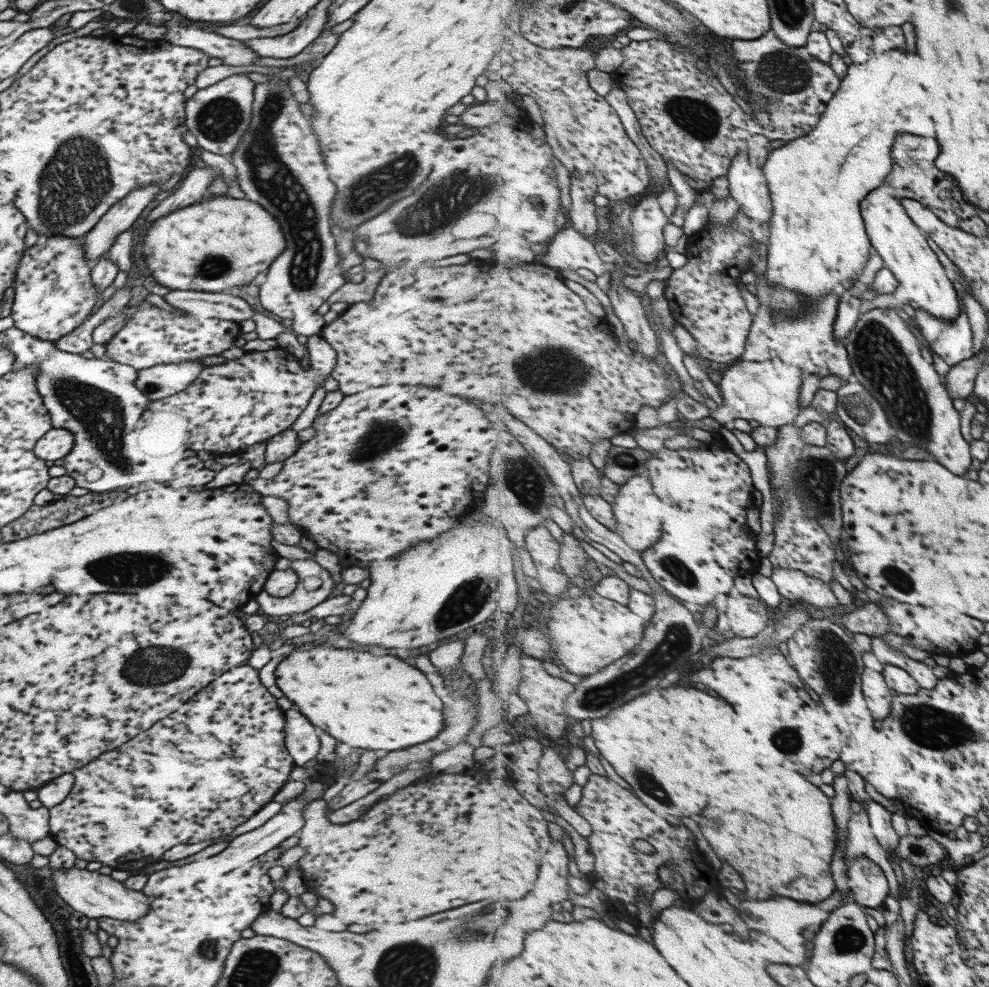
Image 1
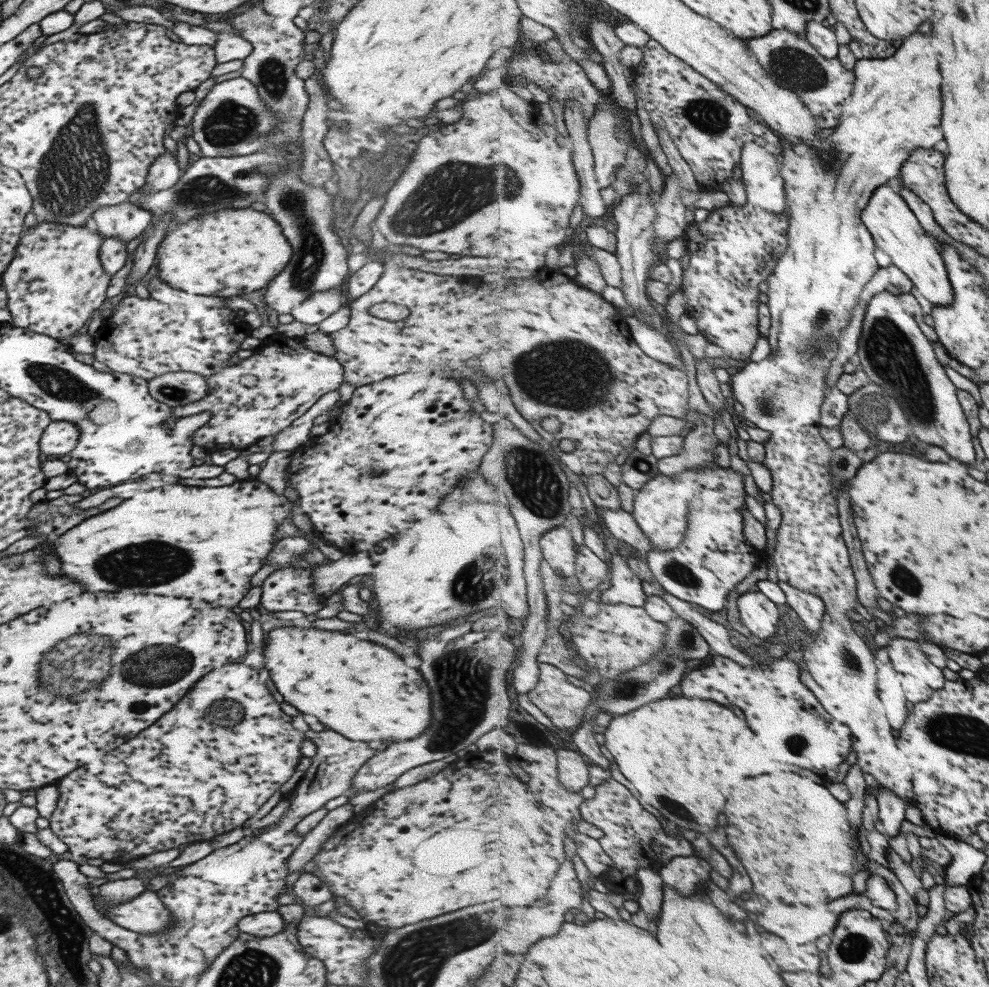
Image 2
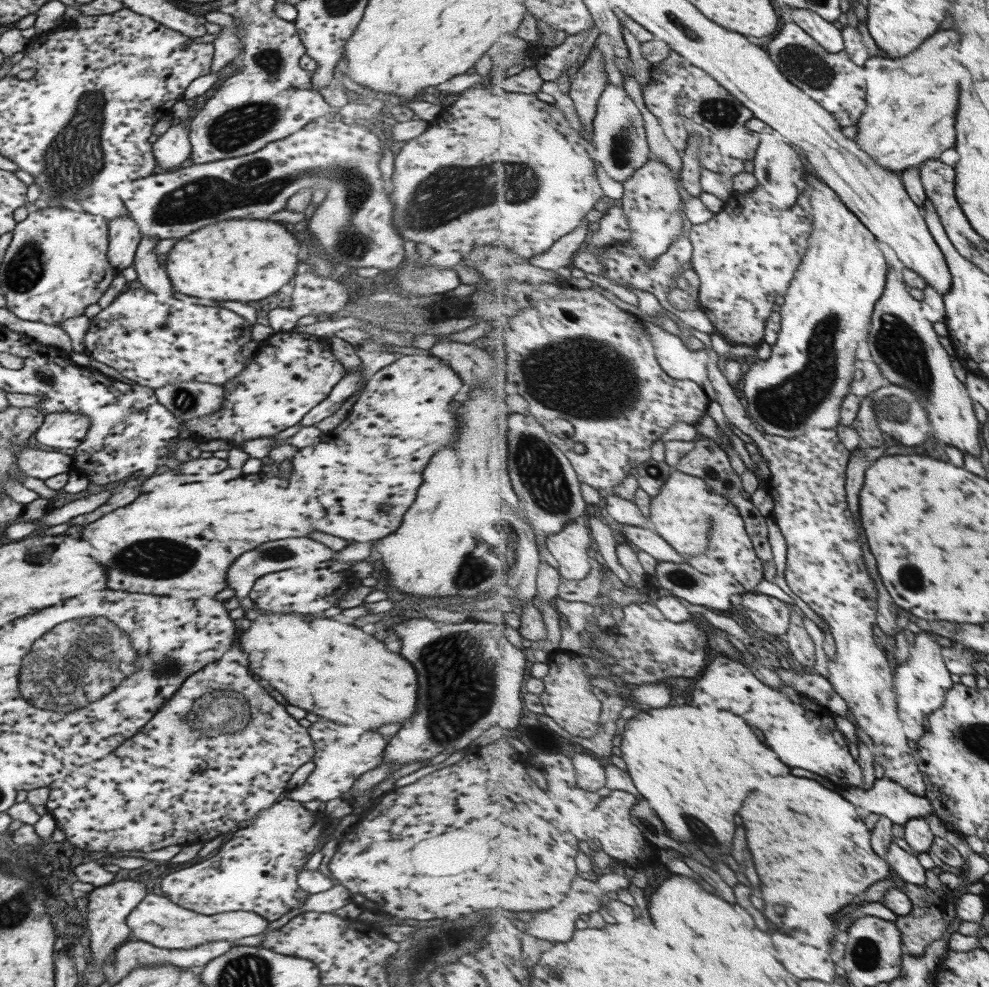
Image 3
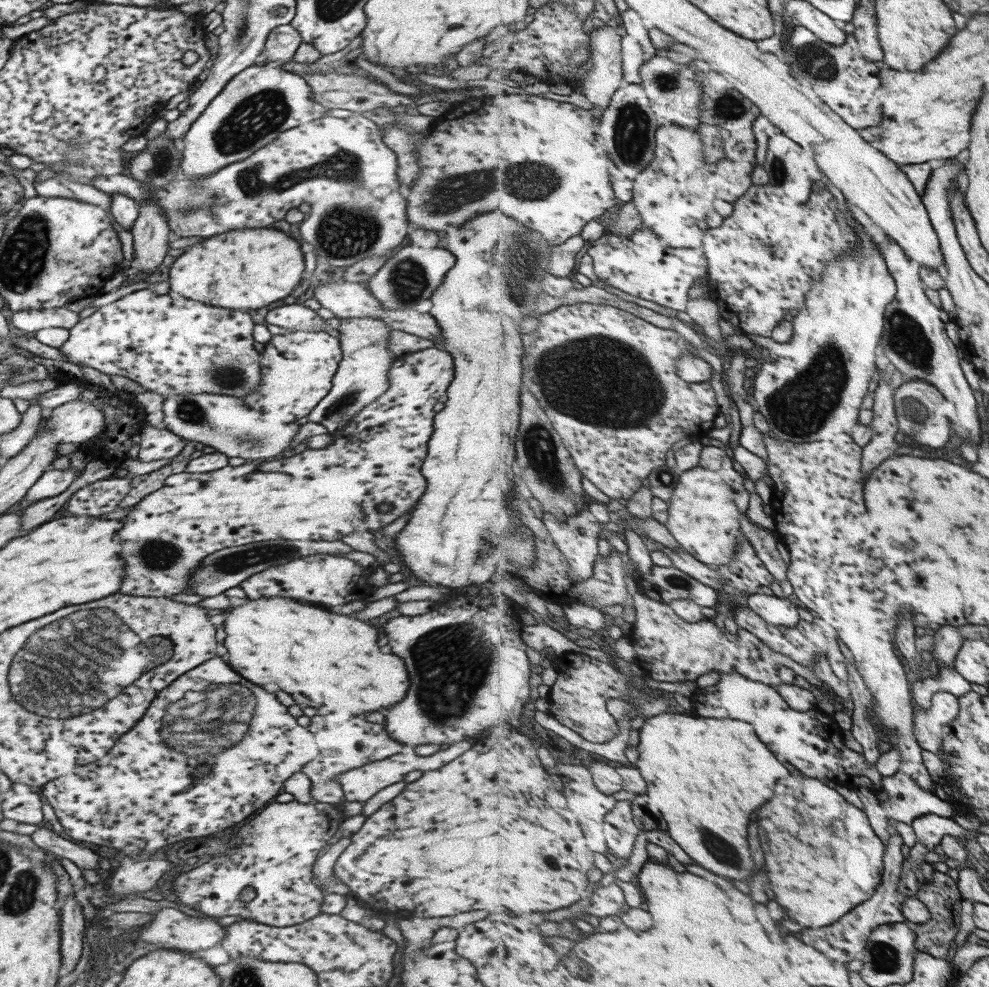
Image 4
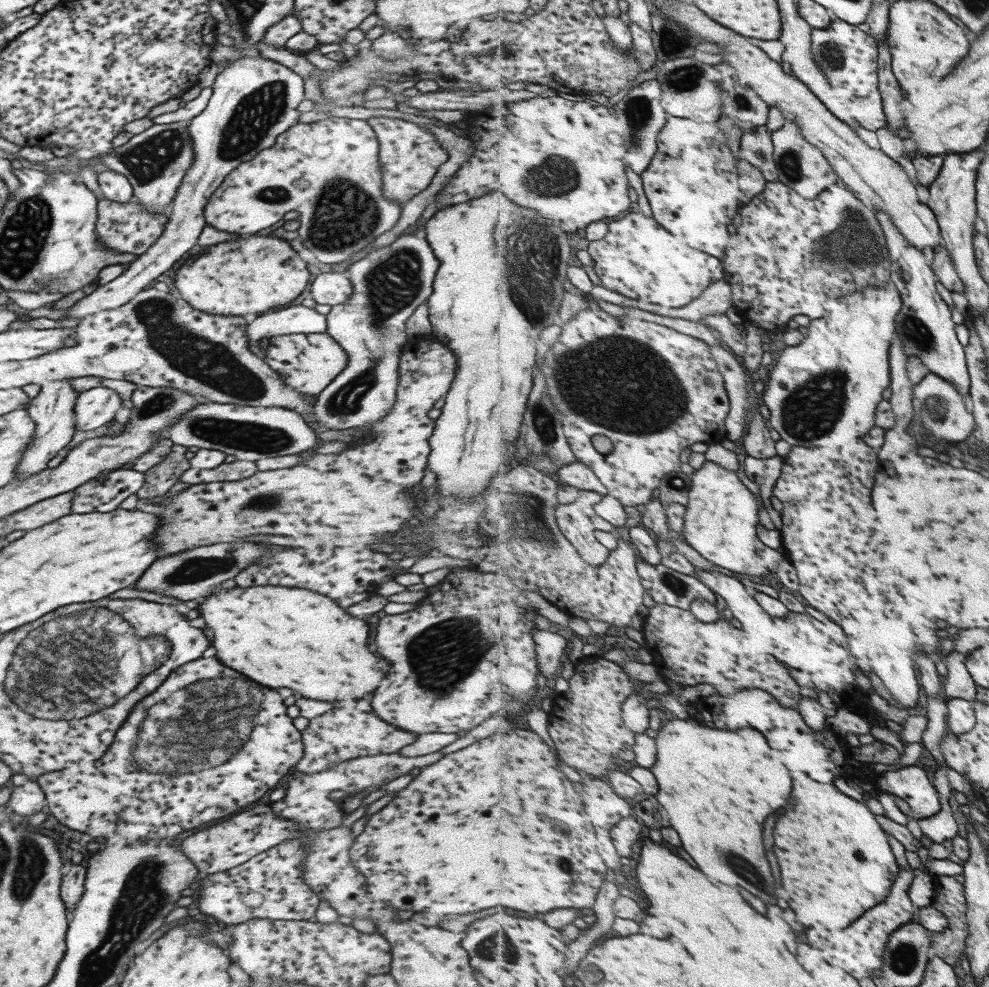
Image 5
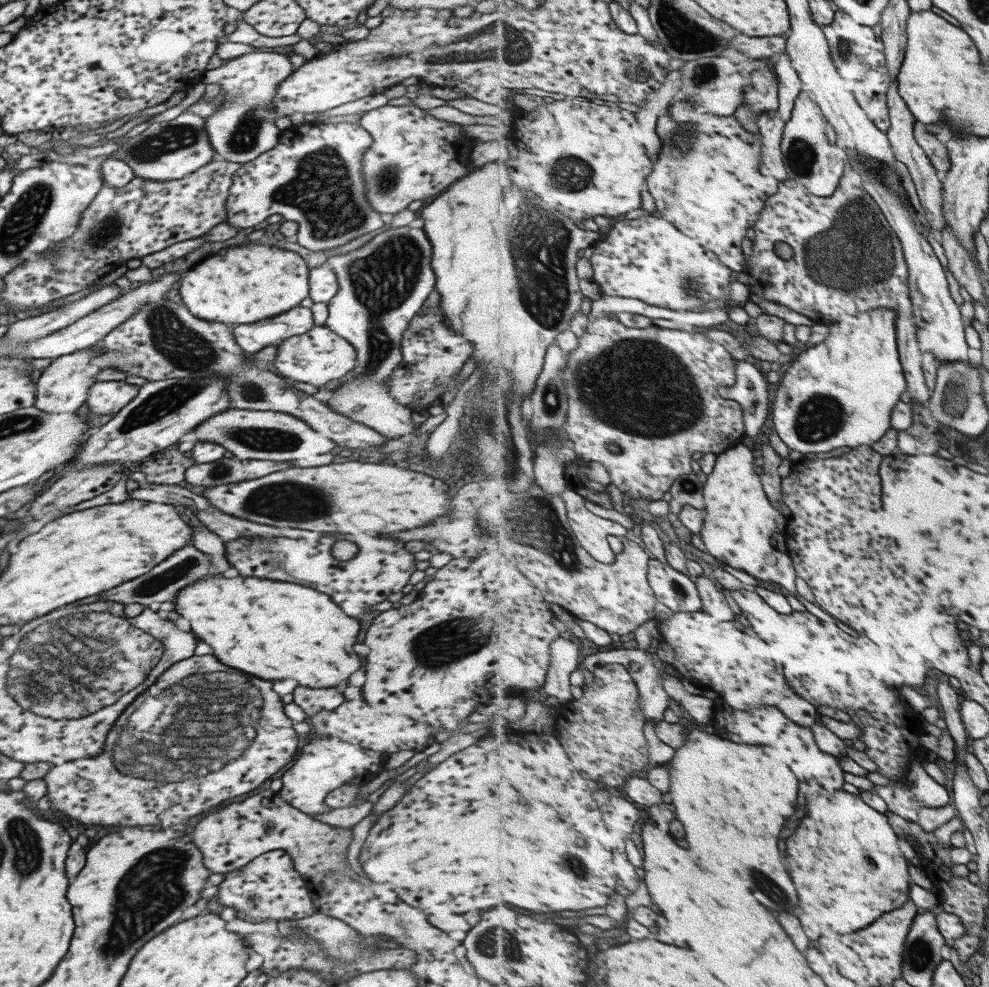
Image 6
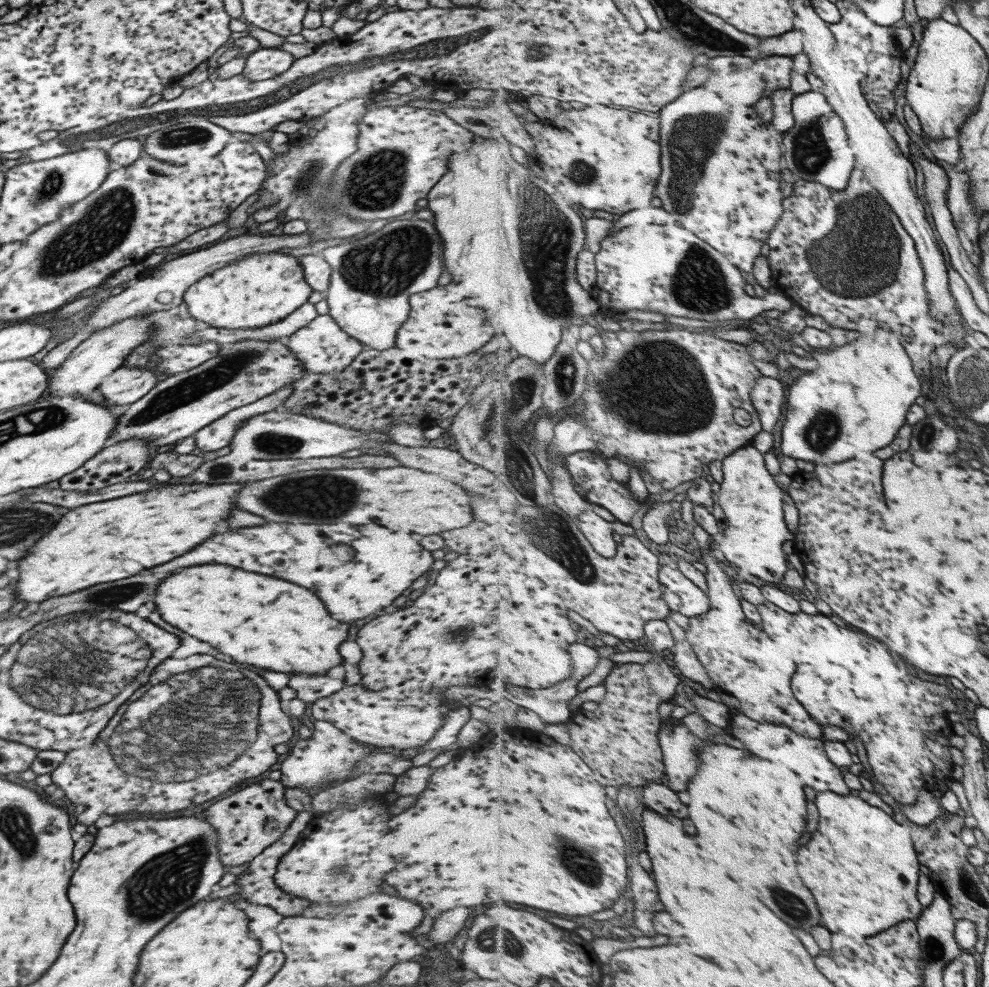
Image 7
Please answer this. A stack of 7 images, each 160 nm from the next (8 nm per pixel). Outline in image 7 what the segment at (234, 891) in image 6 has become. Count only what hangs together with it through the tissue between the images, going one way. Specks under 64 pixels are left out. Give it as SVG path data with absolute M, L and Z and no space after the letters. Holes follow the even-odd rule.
M312 811L297 812L293 820L288 824L287 828L285 828L282 836L275 840L275 842L272 842L269 846L266 846L259 854L257 854L257 856L255 856L255 858L252 858L249 861L247 869L237 875L234 883L241 886L237 894L240 894L243 900L246 900L249 904L269 906L269 908L272 908L277 914L281 914L283 917L300 915L303 908L310 906L308 900L291 896L290 894L279 890L277 885L273 882L272 876L275 874L279 858L291 848L296 841L296 838L301 833L301 830L305 828L306 824L313 816Z

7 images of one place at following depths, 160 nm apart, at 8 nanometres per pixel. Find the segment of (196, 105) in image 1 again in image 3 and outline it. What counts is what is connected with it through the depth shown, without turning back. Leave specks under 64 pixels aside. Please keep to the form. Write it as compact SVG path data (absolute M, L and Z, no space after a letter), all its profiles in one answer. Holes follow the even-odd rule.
M234 72L220 82L215 93L191 117L188 129L189 160L192 164L203 164L252 154L265 144L289 136L312 120L337 110L311 89L283 90L255 74Z

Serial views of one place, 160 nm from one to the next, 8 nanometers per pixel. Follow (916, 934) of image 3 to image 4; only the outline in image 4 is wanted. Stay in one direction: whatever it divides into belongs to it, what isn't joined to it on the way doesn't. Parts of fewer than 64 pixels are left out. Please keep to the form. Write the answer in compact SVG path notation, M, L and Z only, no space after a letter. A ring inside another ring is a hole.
M935 871L931 882L921 884L919 892L916 894L919 900L922 900L929 908L932 914L930 922L918 924L913 921L906 923L918 934L917 948L920 952L929 953L937 958L949 958L949 950L952 950L953 940L957 936L958 930L958 905L957 901L962 900L962 892L958 887L958 881L955 882L947 873Z

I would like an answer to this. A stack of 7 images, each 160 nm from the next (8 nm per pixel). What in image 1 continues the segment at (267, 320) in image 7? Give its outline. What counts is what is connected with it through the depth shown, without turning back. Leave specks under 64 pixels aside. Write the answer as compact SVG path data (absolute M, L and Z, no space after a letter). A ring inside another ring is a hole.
M221 196L202 197L185 208L175 209L151 223L142 242L142 254L148 272L157 284L169 291L197 291L202 293L234 292L237 286L245 286L254 280L259 272L277 258L285 248L283 234L275 218L265 212L259 204L249 200Z

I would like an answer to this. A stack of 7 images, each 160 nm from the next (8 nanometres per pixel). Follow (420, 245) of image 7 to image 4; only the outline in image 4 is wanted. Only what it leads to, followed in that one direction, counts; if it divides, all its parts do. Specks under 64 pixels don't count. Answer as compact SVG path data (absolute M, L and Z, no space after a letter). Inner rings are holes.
M403 246L397 252L391 254L384 263L365 281L363 285L379 301L380 307L384 310L403 310L412 308L415 302L427 300L431 293L442 283L445 272L451 268L455 257L441 246L436 248L417 248L417 246ZM375 317L346 318L335 330L342 358L331 379L327 394L309 411L307 420L317 422L332 434L342 429L362 408L374 402L388 389L388 370L393 360L387 348L388 326Z

